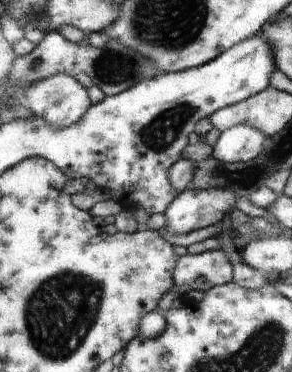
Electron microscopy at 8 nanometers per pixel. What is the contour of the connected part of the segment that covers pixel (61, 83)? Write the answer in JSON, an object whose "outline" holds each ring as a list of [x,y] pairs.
{"outline":[[[59,73],[40,80],[29,87],[23,94],[23,107],[29,113],[43,117],[51,128],[65,128],[77,124],[93,104],[85,88],[77,78]]]}

